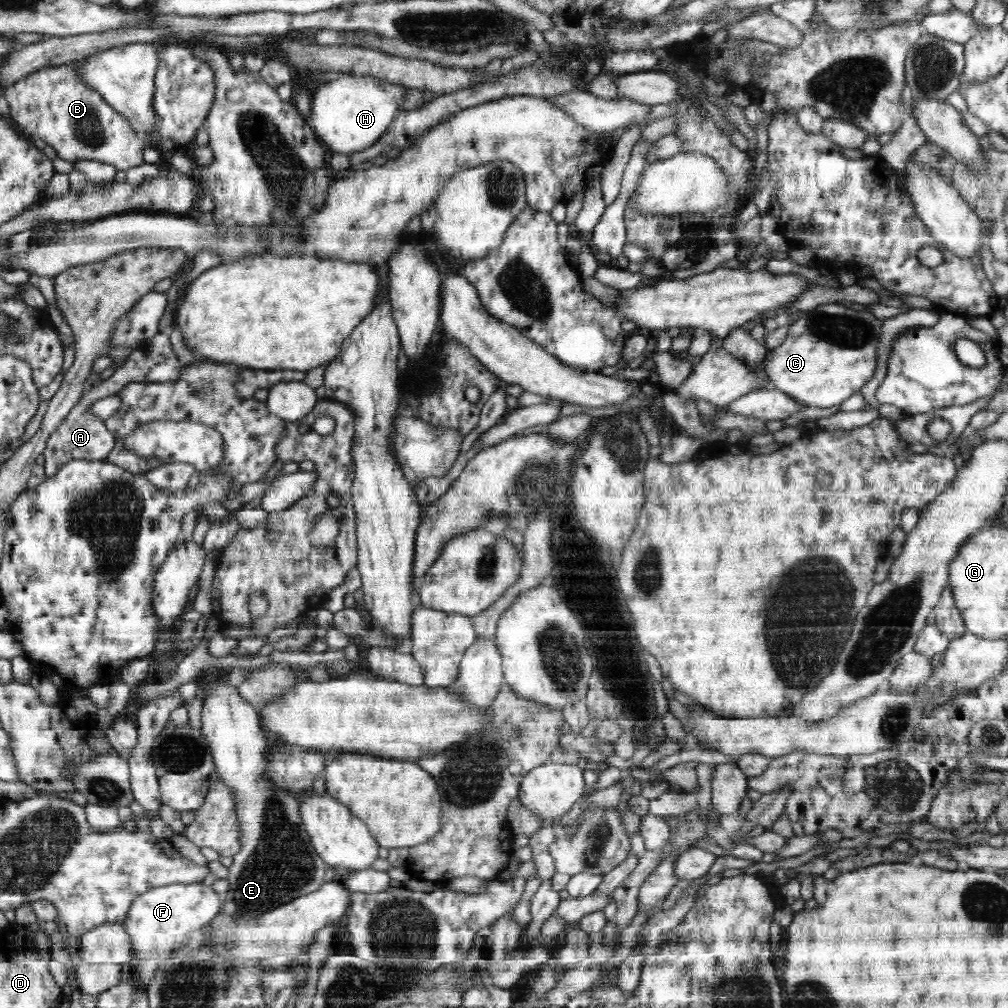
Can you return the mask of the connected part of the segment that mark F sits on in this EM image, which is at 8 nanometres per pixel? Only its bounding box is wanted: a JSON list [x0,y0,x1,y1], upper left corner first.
[122,883,222,952]

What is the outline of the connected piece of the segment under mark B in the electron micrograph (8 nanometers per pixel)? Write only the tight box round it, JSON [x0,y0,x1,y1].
[4,64,149,170]

